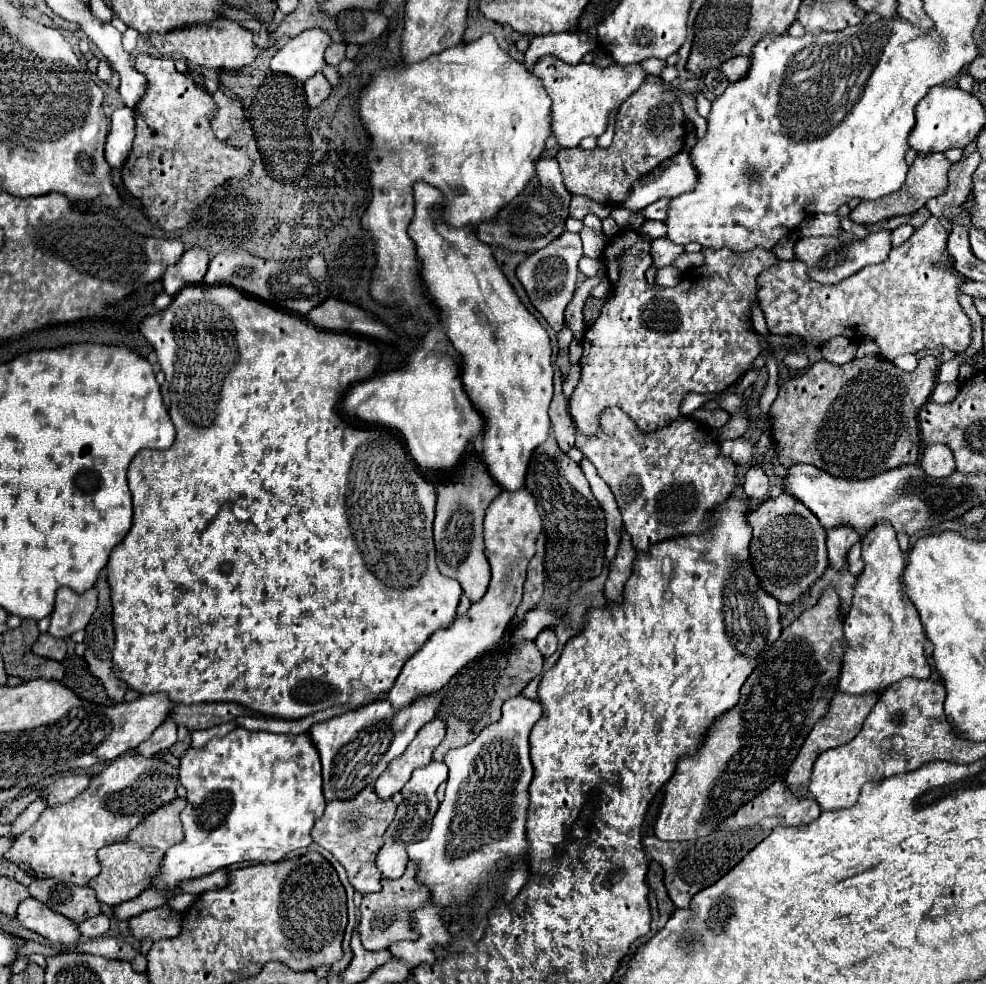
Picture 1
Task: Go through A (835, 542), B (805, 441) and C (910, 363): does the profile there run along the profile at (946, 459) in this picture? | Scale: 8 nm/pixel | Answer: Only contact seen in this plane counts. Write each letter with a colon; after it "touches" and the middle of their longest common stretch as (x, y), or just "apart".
A: apart
B: touches (919, 456)
C: apart

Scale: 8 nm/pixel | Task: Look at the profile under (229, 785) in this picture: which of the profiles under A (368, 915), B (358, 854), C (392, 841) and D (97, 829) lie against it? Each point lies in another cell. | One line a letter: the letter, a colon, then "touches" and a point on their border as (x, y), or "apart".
A: apart
B: touches (316, 821)
C: apart
D: touches (177, 775)

